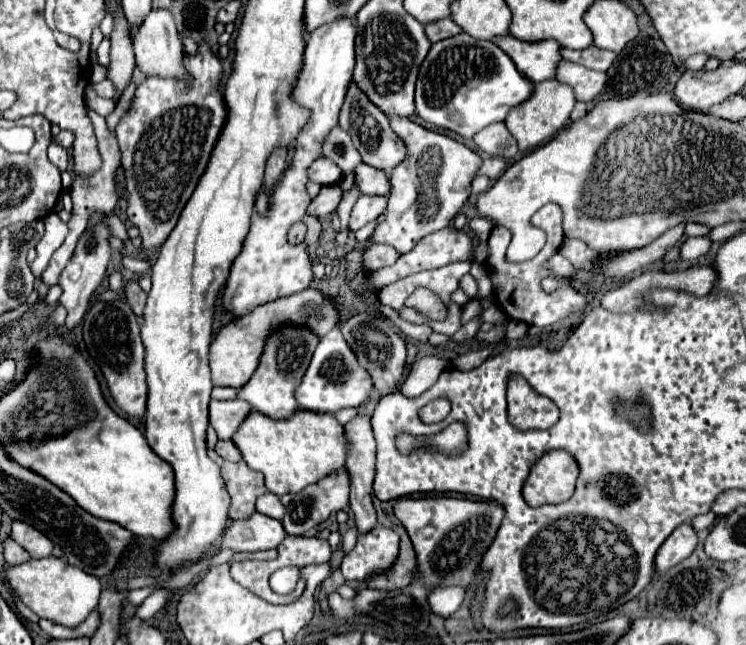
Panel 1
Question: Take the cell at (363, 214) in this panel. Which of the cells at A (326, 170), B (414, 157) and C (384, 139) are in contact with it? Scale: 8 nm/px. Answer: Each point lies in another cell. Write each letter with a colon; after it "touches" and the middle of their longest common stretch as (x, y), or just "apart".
A: apart
B: touches (386, 204)
C: apart

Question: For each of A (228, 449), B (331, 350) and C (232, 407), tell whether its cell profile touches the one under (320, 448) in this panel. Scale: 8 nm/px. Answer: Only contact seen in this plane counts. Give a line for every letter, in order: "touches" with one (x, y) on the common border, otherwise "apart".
A: touches (238, 448)
B: touches (316, 412)
C: touches (241, 425)

